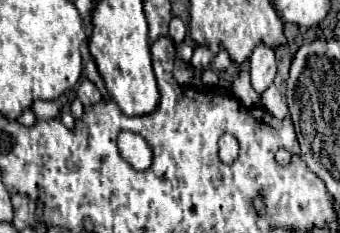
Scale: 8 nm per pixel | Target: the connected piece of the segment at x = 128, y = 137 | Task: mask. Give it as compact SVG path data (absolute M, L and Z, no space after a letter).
M120 133L118 135L118 147L122 151L122 157L128 157L128 161L148 161L150 163L150 149L144 143L144 139L140 135L134 133Z

